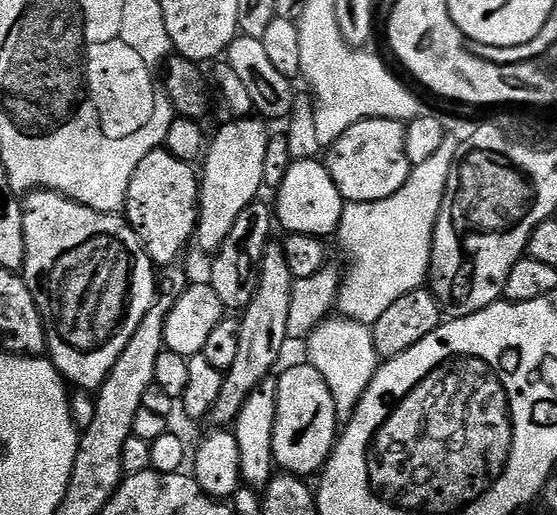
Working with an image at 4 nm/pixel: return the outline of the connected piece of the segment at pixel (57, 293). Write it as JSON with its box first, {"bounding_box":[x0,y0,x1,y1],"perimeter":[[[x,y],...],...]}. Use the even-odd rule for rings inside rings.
{"bounding_box":[22,190,158,392],"perimeter":[[[33,190],[23,199],[22,205],[25,209],[24,235],[26,236],[26,260],[22,277],[34,296],[34,304],[38,304],[38,312],[44,321],[44,331],[48,333],[47,357],[56,367],[61,378],[67,380],[73,387],[76,385],[81,386],[84,390],[92,390],[91,392],[99,391],[101,384],[110,376],[114,364],[118,364],[118,356],[122,356],[126,344],[130,344],[130,336],[134,336],[138,324],[142,324],[146,312],[150,312],[150,308],[154,304],[158,293],[157,271],[154,269],[150,256],[144,250],[144,246],[140,243],[140,238],[129,226],[127,217],[120,214],[98,212],[94,208],[78,204],[74,199],[67,198],[64,194],[56,193],[55,190]]]}

